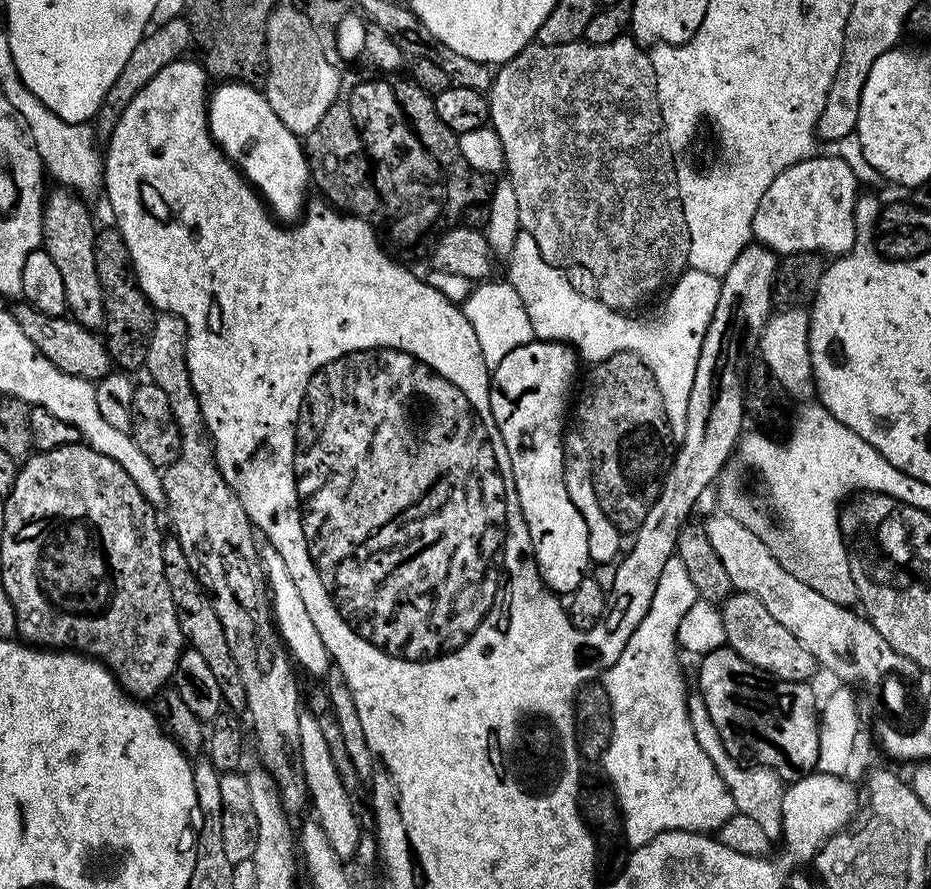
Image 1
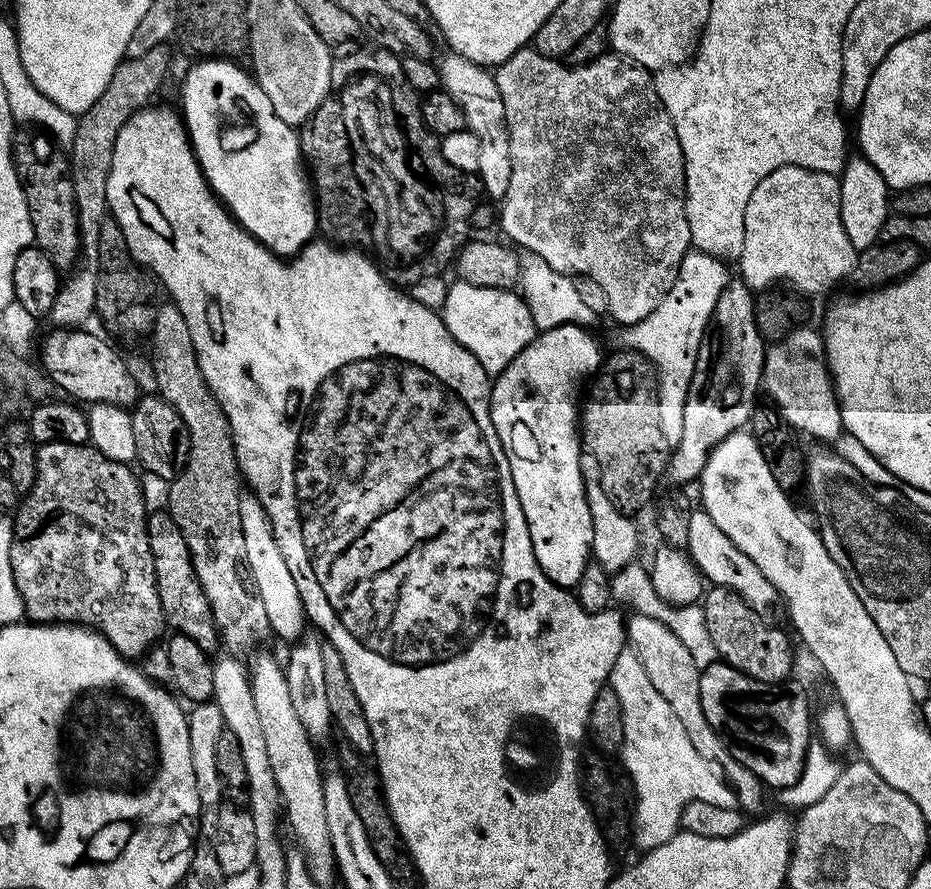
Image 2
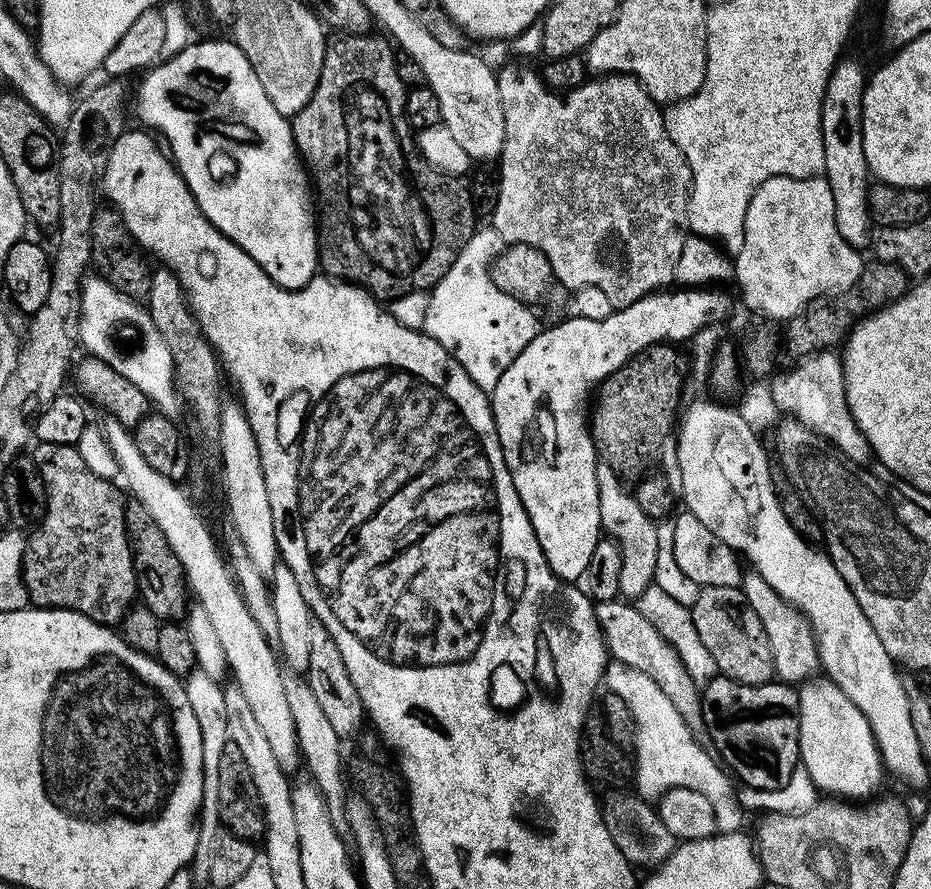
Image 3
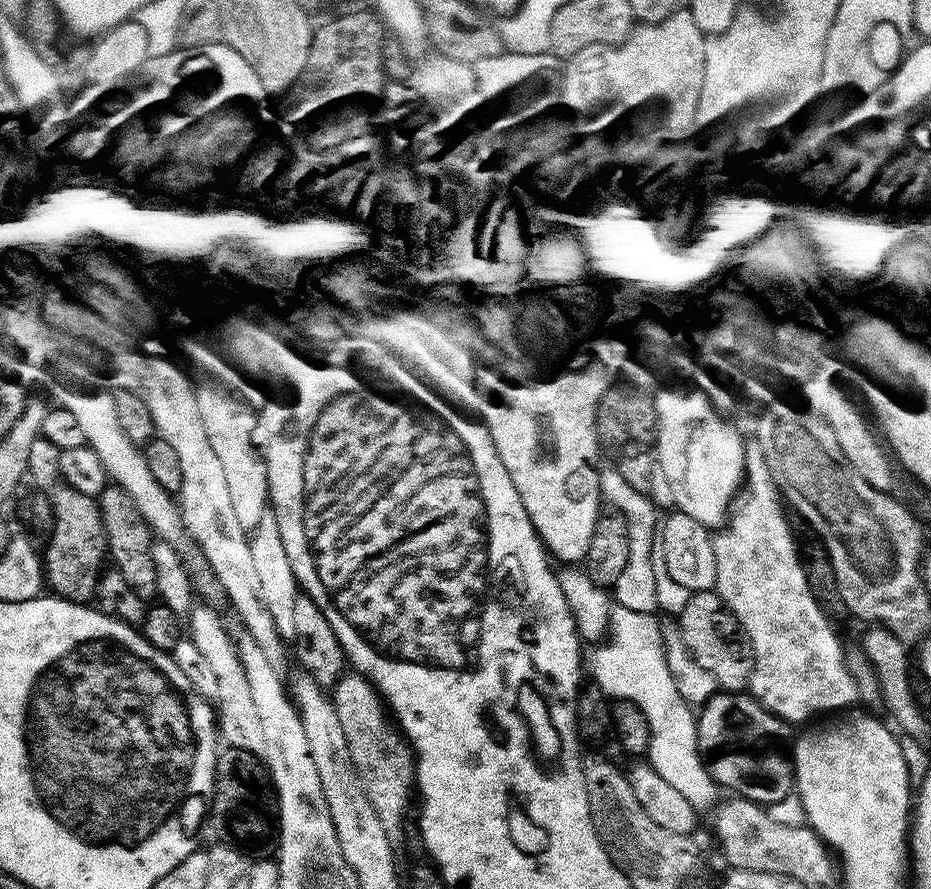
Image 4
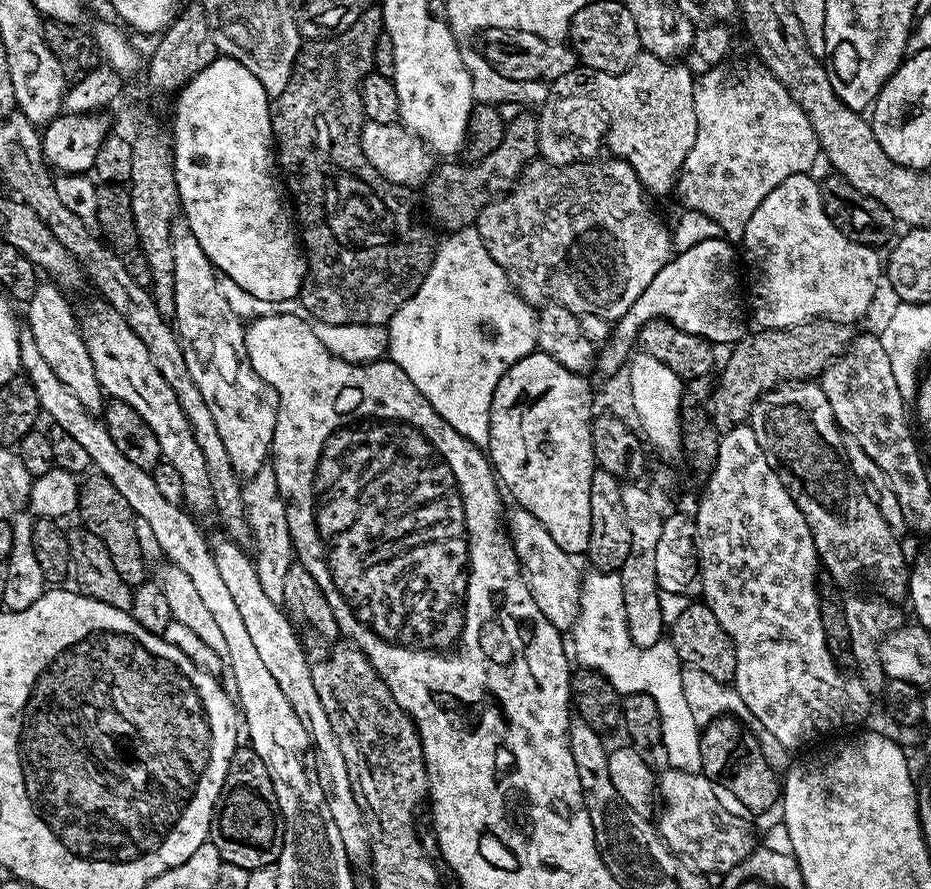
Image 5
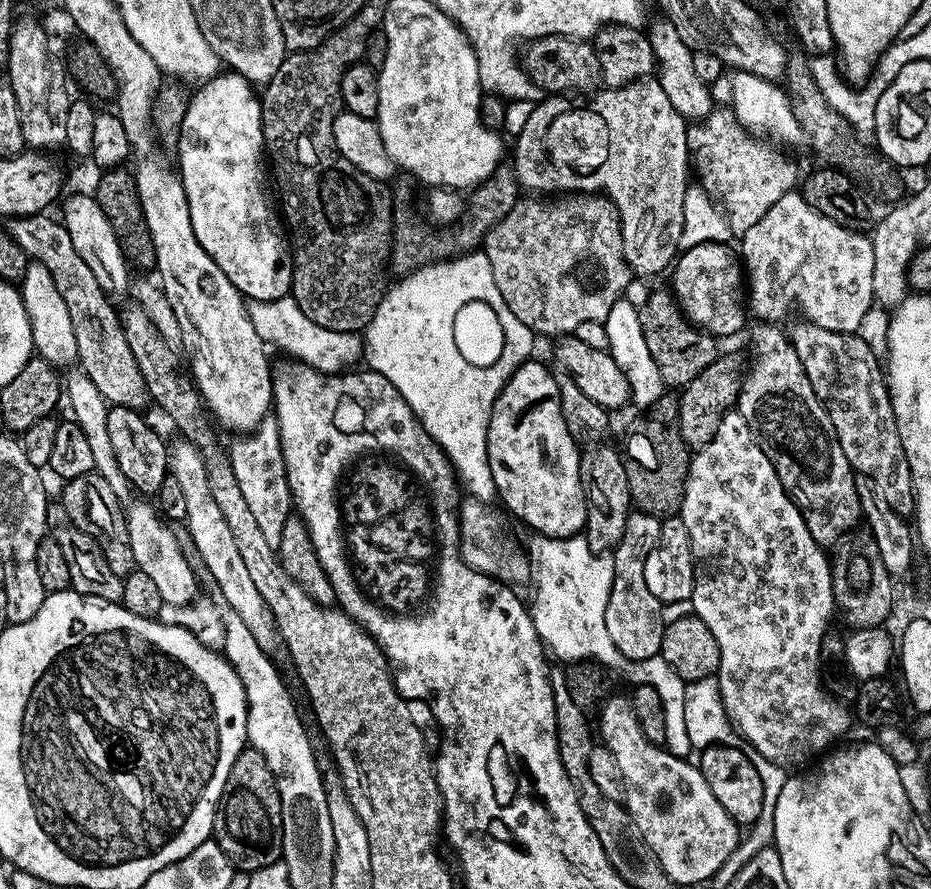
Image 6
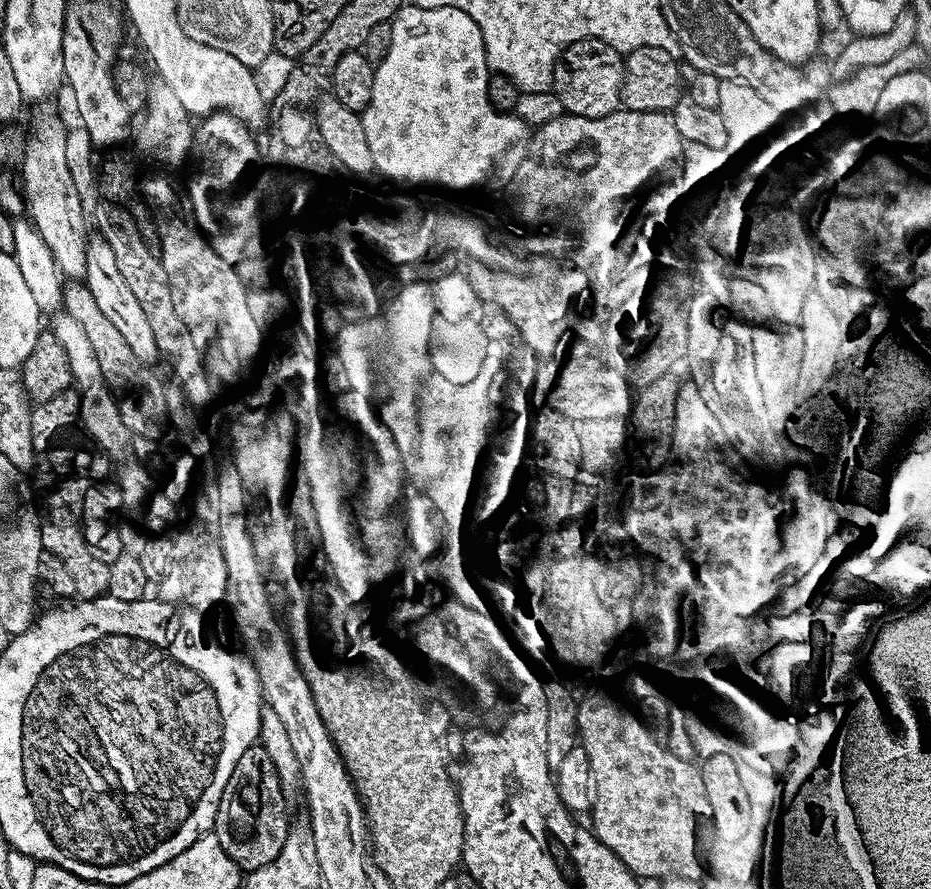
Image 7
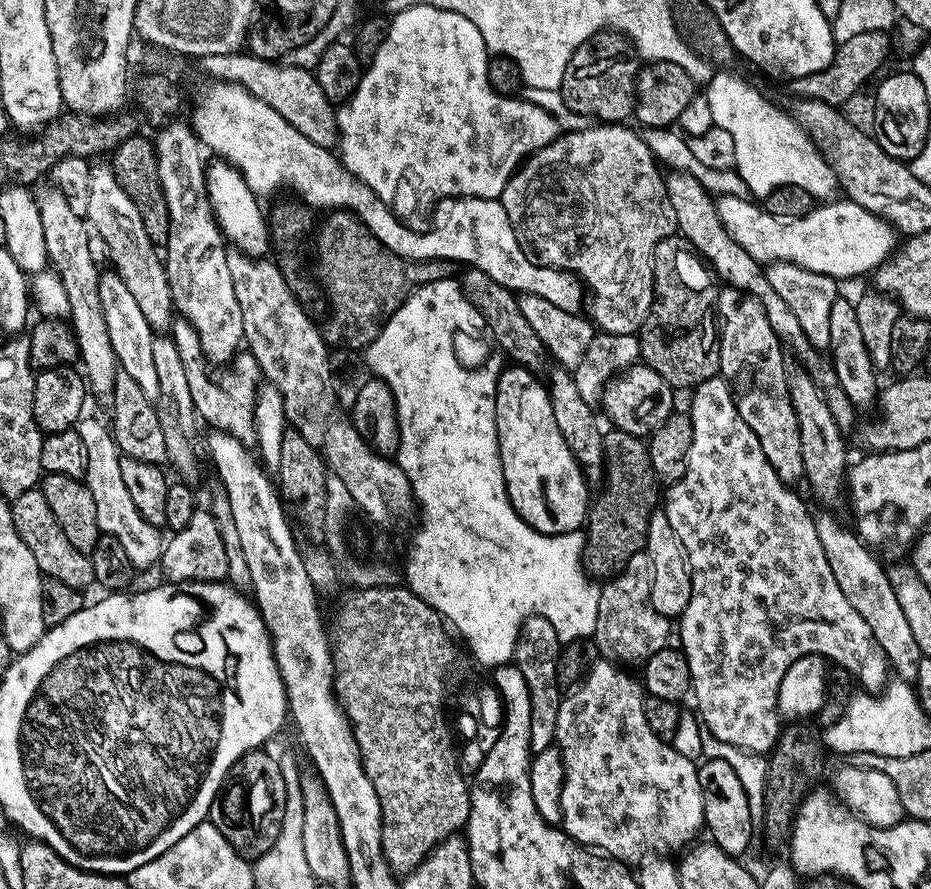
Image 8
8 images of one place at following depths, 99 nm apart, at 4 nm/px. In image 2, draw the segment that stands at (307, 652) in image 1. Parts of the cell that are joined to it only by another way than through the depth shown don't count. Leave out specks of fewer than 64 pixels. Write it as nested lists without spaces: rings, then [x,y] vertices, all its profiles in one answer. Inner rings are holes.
[[[251,494],[241,495],[238,502],[238,518],[242,518],[242,538],[246,538],[248,569],[262,598],[262,607],[266,610],[266,618],[270,622],[272,632],[280,635],[284,640],[296,642],[306,632],[304,607],[300,601],[298,586],[294,586],[294,577],[286,566],[286,558],[282,558],[282,550],[278,550],[278,542],[274,538],[270,518],[262,502],[258,502],[258,498]]]

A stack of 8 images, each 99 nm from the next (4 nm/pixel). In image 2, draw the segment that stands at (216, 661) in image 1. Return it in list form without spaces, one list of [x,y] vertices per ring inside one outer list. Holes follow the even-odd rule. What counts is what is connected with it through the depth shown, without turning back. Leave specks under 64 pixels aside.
[[[167,510],[149,511],[146,522],[146,534],[150,538],[150,554],[154,558],[154,578],[158,586],[158,598],[162,602],[164,623],[173,633],[194,638],[202,650],[212,654],[218,648],[218,629],[216,619],[210,610],[210,602],[202,590],[192,565],[190,546],[186,546],[186,538],[182,530],[178,530],[178,522]]]

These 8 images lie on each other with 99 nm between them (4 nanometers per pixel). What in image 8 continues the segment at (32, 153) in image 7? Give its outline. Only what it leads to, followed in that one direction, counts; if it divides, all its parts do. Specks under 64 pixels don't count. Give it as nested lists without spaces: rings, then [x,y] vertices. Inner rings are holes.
[[[48,186],[44,193],[39,193],[38,199],[42,214],[42,231],[46,234],[48,258],[51,267],[60,276],[70,300],[70,327],[76,333],[79,363],[84,363],[82,375],[86,381],[87,391],[91,395],[93,392],[98,399],[107,401],[114,390],[118,361],[114,354],[114,346],[110,346],[110,330],[106,330],[106,318],[102,314],[102,298],[98,298],[101,269],[96,268],[96,260],[92,257],[93,237],[90,235],[89,225],[85,217],[70,210],[70,202],[66,202],[59,188]]]

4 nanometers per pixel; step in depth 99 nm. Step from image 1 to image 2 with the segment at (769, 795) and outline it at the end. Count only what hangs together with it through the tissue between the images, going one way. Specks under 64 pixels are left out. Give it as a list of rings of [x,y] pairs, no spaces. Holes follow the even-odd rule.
[[[633,613],[626,622],[625,635],[627,643],[638,656],[646,670],[647,677],[653,683],[654,688],[662,694],[666,702],[670,702],[670,708],[677,715],[686,731],[686,736],[694,745],[694,750],[702,757],[706,757],[709,763],[715,764],[721,776],[735,795],[737,807],[747,815],[758,811],[764,798],[764,786],[752,771],[738,763],[729,753],[728,748],[721,742],[720,736],[706,720],[705,711],[701,704],[701,669],[694,662],[690,650],[677,637],[669,627],[657,619],[647,618],[646,615]]]

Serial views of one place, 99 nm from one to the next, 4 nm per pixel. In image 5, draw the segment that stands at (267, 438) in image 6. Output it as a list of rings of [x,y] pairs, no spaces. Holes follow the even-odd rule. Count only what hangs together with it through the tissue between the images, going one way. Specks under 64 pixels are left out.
[[[268,466],[261,467],[258,471],[260,472],[249,484],[243,487],[242,494],[246,501],[246,519],[256,544],[257,554],[254,554],[254,563],[260,586],[266,596],[276,600],[283,597],[286,574],[294,562],[294,534],[289,530],[291,517],[288,514],[287,503],[281,496],[276,472]]]

